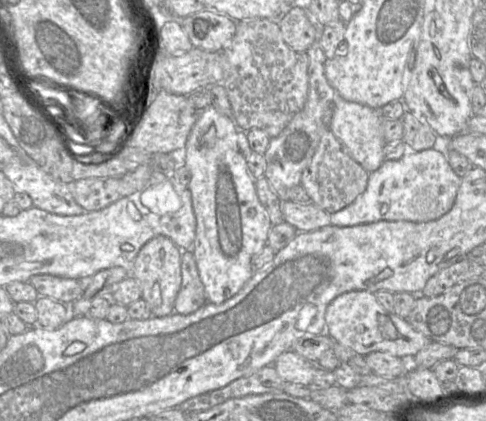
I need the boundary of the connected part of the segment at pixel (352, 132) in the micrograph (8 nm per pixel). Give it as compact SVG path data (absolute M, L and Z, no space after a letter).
M335 92L333 116L329 130L342 143L348 154L368 173L377 170L384 162L386 142L382 134L383 119L379 110L349 102Z

